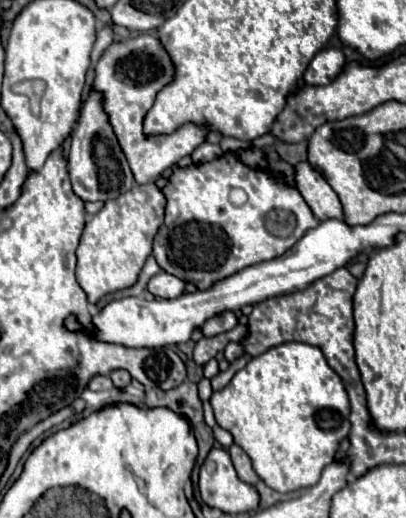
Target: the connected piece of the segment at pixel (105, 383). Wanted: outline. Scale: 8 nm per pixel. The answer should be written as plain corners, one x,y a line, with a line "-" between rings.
94,375
94,377
90,379
90,383
88,383
88,389
92,389
92,391
112,389
112,381
110,381
110,377
106,377
106,375

